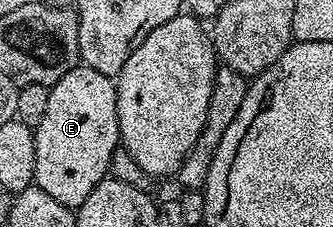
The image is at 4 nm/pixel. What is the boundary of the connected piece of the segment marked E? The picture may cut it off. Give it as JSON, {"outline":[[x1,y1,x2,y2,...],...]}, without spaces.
{"outline":[[79,64,70,69,59,82,49,87,48,108,44,118,34,128,36,140,36,172,34,185,40,187,52,200,60,200,60,204,77,208,88,200,92,188,100,184,102,179,110,174,110,161,115,150,120,146,118,132,118,95,115,87,110,86,103,75,98,74,91,66]]}

